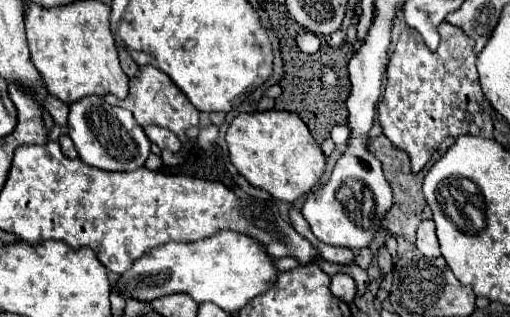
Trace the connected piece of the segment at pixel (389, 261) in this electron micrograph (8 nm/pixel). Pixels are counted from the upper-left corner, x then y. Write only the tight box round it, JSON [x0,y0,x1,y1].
[379,248,393,276]

